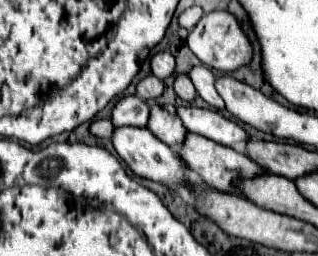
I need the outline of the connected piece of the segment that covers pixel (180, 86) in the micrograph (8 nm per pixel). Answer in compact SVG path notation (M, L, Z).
M177 75L175 83L173 83L173 89L179 97L183 97L183 101L191 103L195 99L195 87L193 87L193 83L187 75Z

